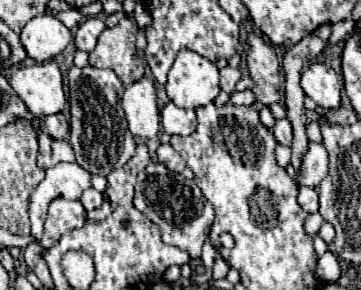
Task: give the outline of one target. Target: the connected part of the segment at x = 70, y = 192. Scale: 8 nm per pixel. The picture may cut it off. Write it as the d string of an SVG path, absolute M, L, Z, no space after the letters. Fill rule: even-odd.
M60 163L52 169L46 169L46 177L30 195L28 205L32 235L36 237L36 241L40 241L42 237L42 227L50 201L58 197L80 199L88 187L90 187L90 173L82 169L78 163Z

